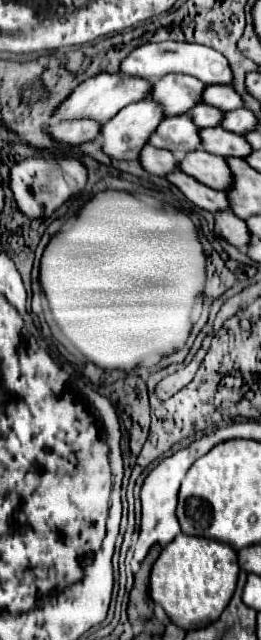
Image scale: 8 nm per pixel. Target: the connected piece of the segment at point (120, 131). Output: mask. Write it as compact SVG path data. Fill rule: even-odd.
M142 99L124 107L102 127L102 149L114 159L134 161L140 157L148 137L164 119L164 109L156 101Z

